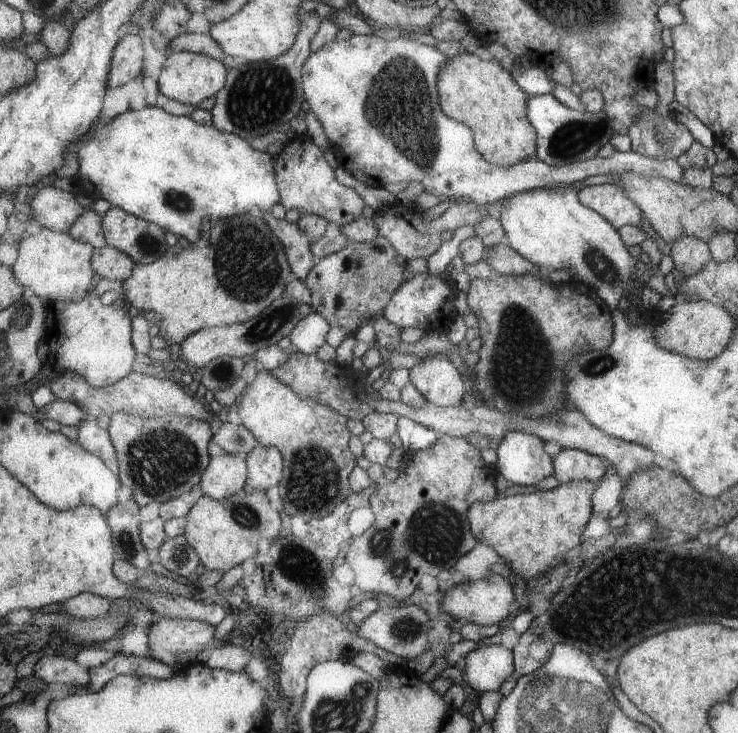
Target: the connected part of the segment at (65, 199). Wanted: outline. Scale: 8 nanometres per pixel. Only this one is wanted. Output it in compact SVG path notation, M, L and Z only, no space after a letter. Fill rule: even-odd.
M36 186L29 193L32 192L33 199L31 200L29 218L33 218L33 220L39 222L42 227L56 231L65 231L83 214L83 211L85 211L83 207L77 203L71 192L68 193L67 191L52 186L46 186L45 188Z

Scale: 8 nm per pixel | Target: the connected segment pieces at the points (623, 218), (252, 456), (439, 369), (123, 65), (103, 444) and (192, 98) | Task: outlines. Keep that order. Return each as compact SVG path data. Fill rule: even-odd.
M613 184L581 187L579 202L603 216L617 230L620 230L623 224L637 227L641 220L640 208L625 196L619 186Z
M253 446L245 455L247 480L242 487L244 492L265 491L277 485L282 474L282 458L273 446Z
M441 353L427 354L419 364L413 365L408 370L408 381L423 396L426 403L437 407L459 406L462 404L463 392L469 390L469 388L463 388L463 378L453 368L453 364Z
M120 36L109 61L107 88L125 85L132 78L140 76L141 62L143 62L143 46L139 36Z
M85 414L82 421L76 426L78 430L77 441L89 454L96 455L105 464L117 462L115 448L110 442L107 430L97 425L96 416Z
M173 51L161 65L161 74L156 80L156 85L163 96L196 107L201 101L213 97L219 89L223 89L223 80L225 66L217 59L189 51Z

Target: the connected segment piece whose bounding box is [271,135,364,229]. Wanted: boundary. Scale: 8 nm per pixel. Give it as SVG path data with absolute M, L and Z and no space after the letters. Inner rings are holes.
M306 135L284 141L281 151L271 156L275 166L275 182L279 203L285 211L297 209L299 215L315 214L334 223L337 228L360 217L364 203L353 189L341 185L334 170L323 159L323 153Z

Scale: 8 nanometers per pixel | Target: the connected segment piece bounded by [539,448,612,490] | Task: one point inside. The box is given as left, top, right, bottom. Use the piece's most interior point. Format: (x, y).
(568, 464)

